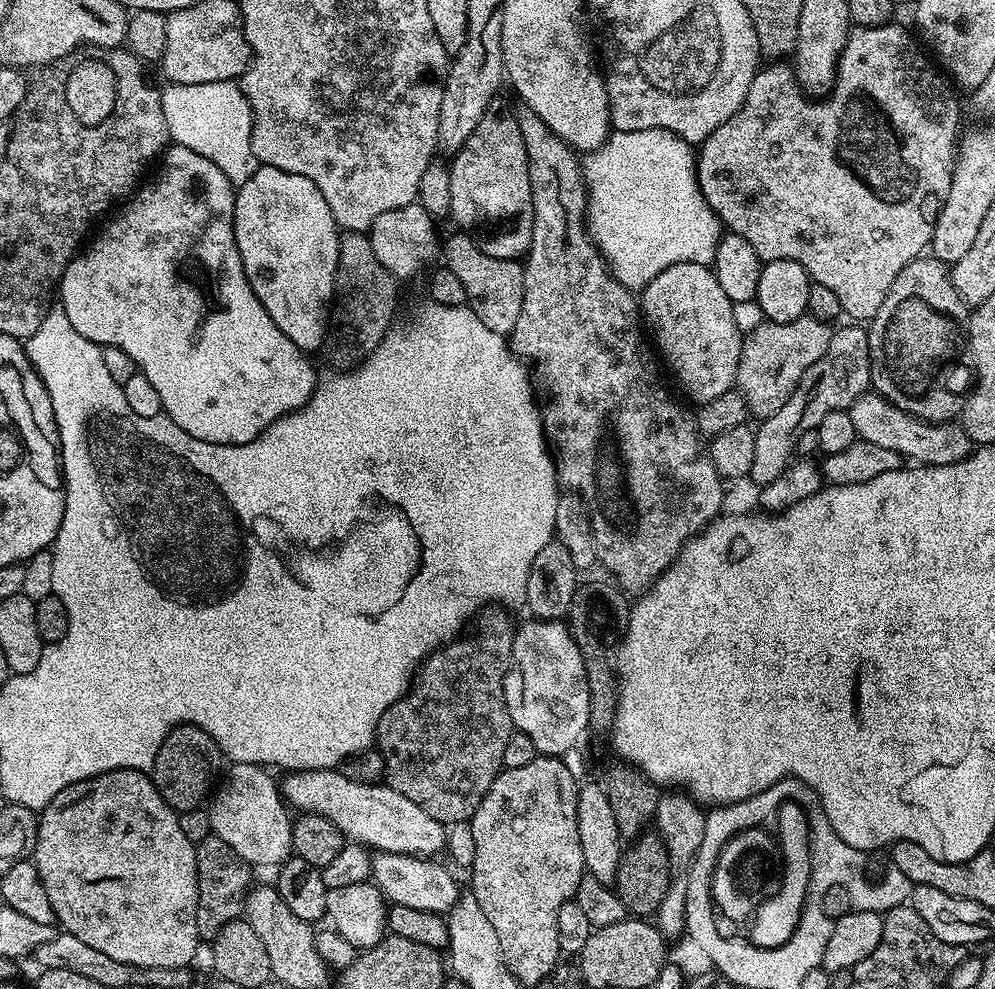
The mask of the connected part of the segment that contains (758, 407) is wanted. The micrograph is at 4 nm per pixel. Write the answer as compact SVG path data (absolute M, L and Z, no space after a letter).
M804 315L794 322L770 324L763 322L743 337L741 360L735 387L748 404L749 413L756 418L772 416L794 394L800 380L814 362L826 354L834 328L831 323Z

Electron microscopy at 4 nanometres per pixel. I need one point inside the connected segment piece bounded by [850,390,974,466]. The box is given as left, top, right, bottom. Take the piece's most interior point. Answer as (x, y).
(875, 419)

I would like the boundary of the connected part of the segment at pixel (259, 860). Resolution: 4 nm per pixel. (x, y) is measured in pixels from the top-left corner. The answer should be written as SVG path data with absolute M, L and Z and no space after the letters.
M233 763L231 767L224 785L215 789L206 808L212 832L222 838L222 842L226 842L226 846L230 846L230 850L234 850L234 854L238 854L250 866L283 864L293 855L293 817L286 807L281 785L268 773L271 771L267 767L237 763Z

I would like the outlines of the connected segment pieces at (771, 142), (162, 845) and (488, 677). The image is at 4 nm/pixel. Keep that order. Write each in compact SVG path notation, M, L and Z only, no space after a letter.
M889 22L886 24L879 24L878 26L856 26L848 34L848 41L842 54L840 55L840 65L836 68L836 84L832 87L831 93L823 98L813 98L800 87L799 81L796 80L795 71L791 67L788 68L787 63L784 62L768 62L757 71L756 77L750 82L750 90L744 99L744 105L726 123L718 126L718 130L714 130L706 139L703 144L699 145L698 155L696 157L696 180L700 184L702 194L706 198L706 202L714 210L716 216L719 218L721 225L728 232L738 234L742 238L746 238L746 242L750 242L750 246L754 246L754 250L760 256L761 261L767 262L769 260L789 260L790 262L798 262L802 267L808 271L808 275L812 277L815 283L827 286L830 290L834 290L835 296L838 297L840 303L840 311L845 317L849 316L849 321L852 322L870 322L878 314L882 302L886 302L886 294L890 294L890 286L894 286L894 278L898 278L898 274L902 274L902 270L906 267L911 260L916 259L921 255L932 243L932 231L936 229L936 219L940 217L942 206L946 202L946 198L950 194L950 186L952 185L952 174L956 166L956 157L958 155L958 137L960 132L960 100L956 97L958 94L957 89L946 79L945 73L930 59L929 53L919 48L916 45L916 40L903 28L902 25L896 24L897 22Z
M119 768L113 772L103 772L101 776L91 776L89 780L74 782L66 786L39 813L36 825L36 846L30 853L42 878L42 886L46 886L46 898L50 898L50 906L54 906L56 924L74 938L82 938L82 942L94 946L94 950L102 950L109 958L117 962L126 962L139 968L188 968L196 956L196 907L198 906L198 886L196 885L196 845L186 838L182 831L180 817L176 811L158 794L151 775L147 771L139 772L133 768Z
M498 606L485 609L477 619L477 622L479 622L476 628L476 636L470 638L466 638L467 636L459 637L432 652L419 665L417 675L413 677L413 681L403 698L384 712L379 720L379 726L376 728L376 746L381 755L382 767L385 771L385 781L388 786L398 790L400 794L409 798L410 802L414 802L416 806L426 811L430 818L434 818L439 824L445 826L452 825L458 821L469 821L473 814L476 813L482 798L489 792L494 778L503 769L504 751L506 751L506 746L514 732L513 720L510 718L509 708L505 704L505 675L512 663L513 638L516 626L515 623L512 624L511 618L505 612L507 612L505 609Z

